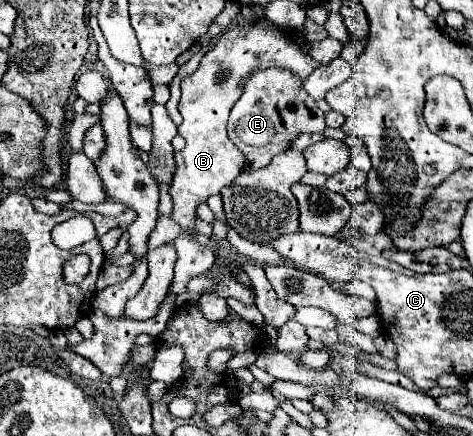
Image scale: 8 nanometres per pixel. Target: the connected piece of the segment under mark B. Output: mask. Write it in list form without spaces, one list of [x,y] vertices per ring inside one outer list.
[[[261,19],[255,25],[235,27],[223,33],[203,55],[195,73],[181,81],[179,111],[183,115],[183,123],[177,127],[177,131],[185,137],[187,145],[183,151],[175,153],[177,173],[173,177],[169,195],[173,201],[171,219],[183,225],[185,231],[193,231],[197,207],[205,203],[209,195],[217,195],[225,185],[233,183],[233,177],[243,171],[245,155],[227,137],[227,119],[231,107],[241,97],[247,79],[265,67],[285,67],[293,69],[297,75],[311,75],[311,71],[315,71],[319,65],[309,55],[301,53],[299,43],[293,41],[291,35],[267,19]]]

